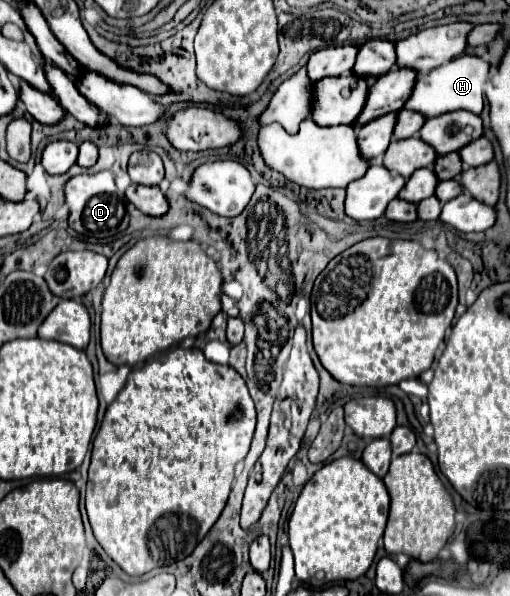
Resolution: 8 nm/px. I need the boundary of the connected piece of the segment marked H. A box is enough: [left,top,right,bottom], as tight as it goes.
[406,55,488,119]

